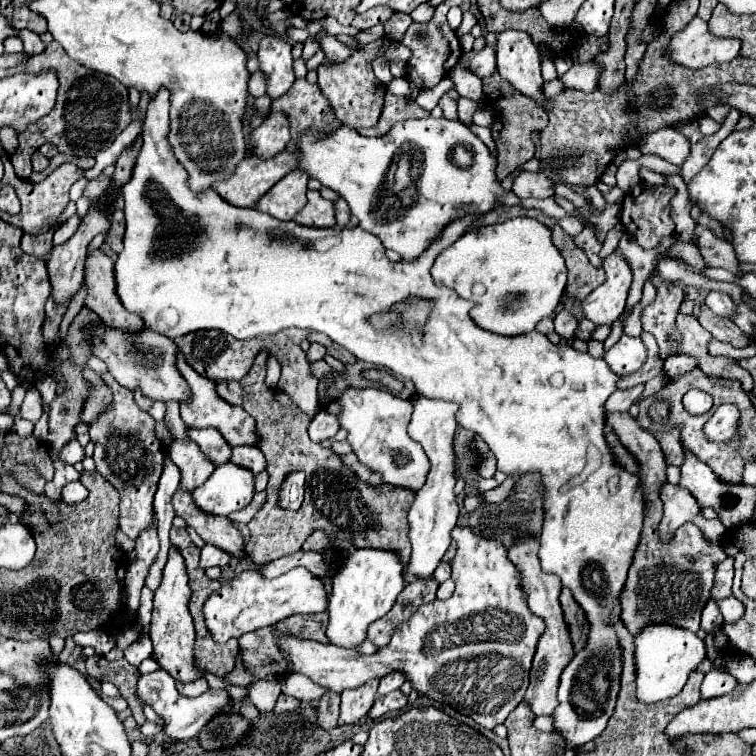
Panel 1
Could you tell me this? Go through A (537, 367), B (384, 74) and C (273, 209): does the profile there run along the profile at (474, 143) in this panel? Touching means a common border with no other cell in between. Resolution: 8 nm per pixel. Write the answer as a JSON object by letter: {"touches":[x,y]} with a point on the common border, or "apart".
{"A":{"touches":[439,235]},"B":"apart","C":{"touches":[303,171]}}

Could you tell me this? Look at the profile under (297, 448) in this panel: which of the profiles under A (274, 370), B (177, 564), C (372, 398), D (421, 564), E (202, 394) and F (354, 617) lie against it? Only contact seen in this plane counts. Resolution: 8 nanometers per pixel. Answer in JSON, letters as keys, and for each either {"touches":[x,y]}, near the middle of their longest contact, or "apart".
{"A":{"touches":[266,375]},"B":"apart","C":{"touches":[405,488]},"D":{"touches":[408,530]},"E":{"touches":[243,409]},"F":{"touches":[386,550]}}

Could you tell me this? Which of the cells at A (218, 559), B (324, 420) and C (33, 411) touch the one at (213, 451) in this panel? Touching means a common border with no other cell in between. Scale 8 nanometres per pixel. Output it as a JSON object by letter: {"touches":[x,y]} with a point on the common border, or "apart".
{"A":"apart","B":"apart","C":"apart"}

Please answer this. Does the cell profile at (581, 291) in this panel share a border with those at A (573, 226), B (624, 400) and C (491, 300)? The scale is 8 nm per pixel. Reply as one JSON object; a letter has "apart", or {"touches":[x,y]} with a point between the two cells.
{"A":{"touches":[559,226]},"B":"apart","C":{"touches":[561,255]}}

